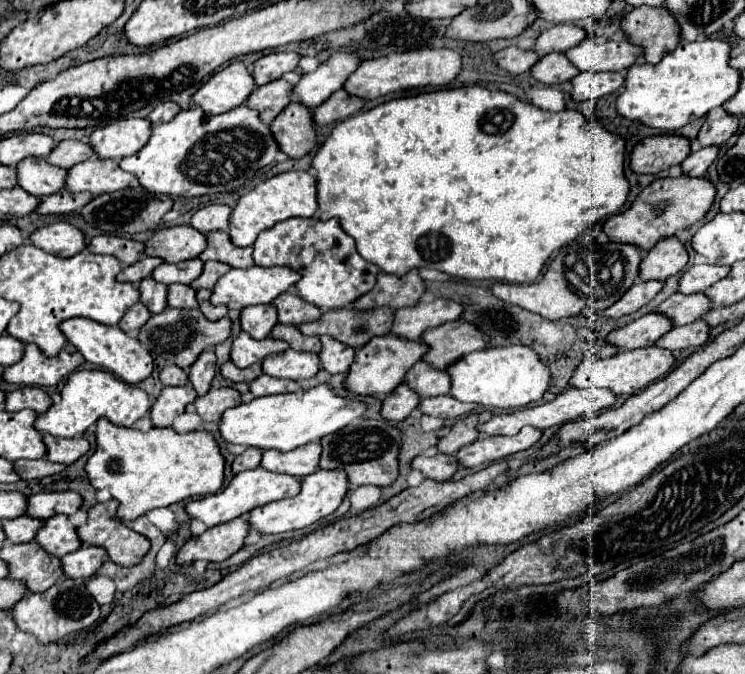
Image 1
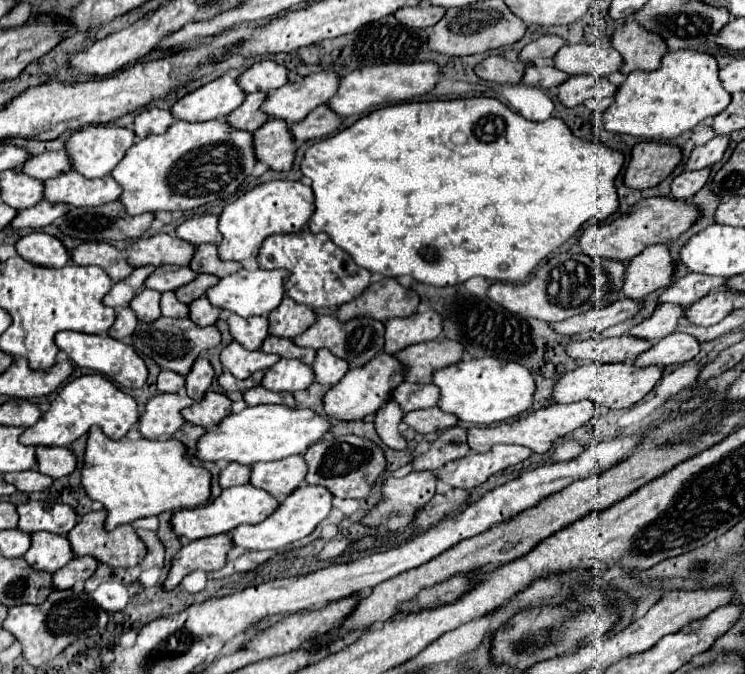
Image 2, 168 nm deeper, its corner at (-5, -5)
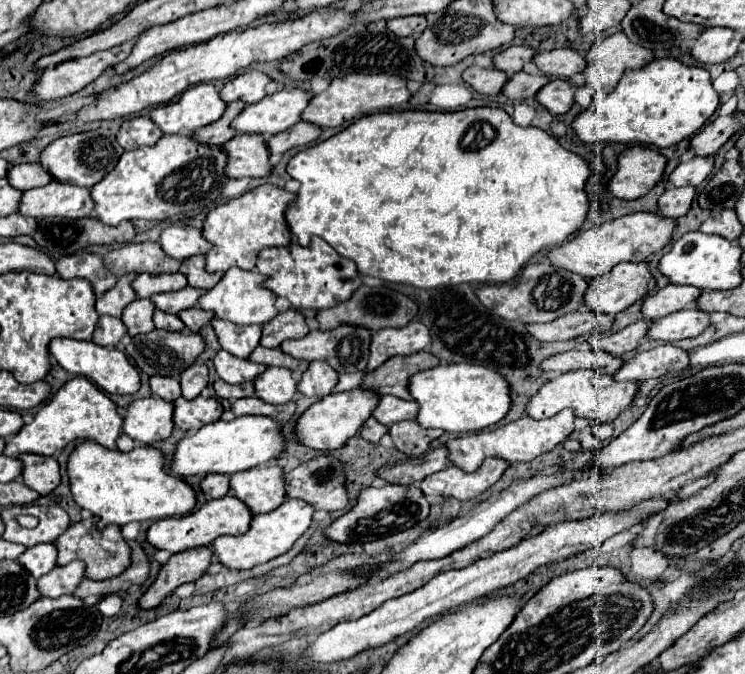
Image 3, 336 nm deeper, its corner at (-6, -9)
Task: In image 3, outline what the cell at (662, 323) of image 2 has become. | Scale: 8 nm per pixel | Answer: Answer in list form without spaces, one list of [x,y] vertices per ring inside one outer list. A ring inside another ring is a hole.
[[[639,321],[637,325],[629,325],[610,335],[600,335],[594,332],[587,339],[587,343],[594,351],[603,350],[615,356],[622,356],[639,345],[639,341],[645,337],[649,327],[651,327],[651,321]]]

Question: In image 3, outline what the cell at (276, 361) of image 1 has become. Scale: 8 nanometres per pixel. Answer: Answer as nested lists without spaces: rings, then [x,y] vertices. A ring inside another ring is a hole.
[[[269,367],[255,379],[255,397],[265,403],[281,405],[293,399],[297,393],[297,381],[285,367]]]

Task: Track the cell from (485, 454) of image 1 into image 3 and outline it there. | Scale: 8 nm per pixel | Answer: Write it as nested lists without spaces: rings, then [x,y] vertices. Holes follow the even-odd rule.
[[[489,457],[475,473],[463,473],[453,465],[421,481],[419,489],[425,497],[455,497],[459,501],[469,501],[479,497],[487,487],[491,487],[509,465]]]

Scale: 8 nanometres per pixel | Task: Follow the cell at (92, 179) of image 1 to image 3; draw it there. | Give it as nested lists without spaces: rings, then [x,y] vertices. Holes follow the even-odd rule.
[[[51,181],[45,187],[29,189],[19,201],[17,213],[33,219],[45,217],[65,217],[81,219],[91,211],[89,189],[79,189],[77,185]]]

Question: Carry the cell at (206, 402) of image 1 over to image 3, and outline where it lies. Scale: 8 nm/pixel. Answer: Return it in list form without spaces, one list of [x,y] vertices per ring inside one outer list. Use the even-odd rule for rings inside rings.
[[[179,397],[175,403],[175,413],[173,413],[173,423],[183,429],[183,431],[197,431],[207,423],[219,421],[223,407],[217,403],[217,399],[203,399],[195,397],[191,401]]]

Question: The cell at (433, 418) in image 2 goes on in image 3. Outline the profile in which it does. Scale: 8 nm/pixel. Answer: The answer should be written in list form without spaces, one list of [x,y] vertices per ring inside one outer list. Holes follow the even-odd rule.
[[[401,421],[389,427],[389,435],[393,439],[393,445],[409,455],[409,457],[421,457],[433,439],[439,439],[443,435],[441,429],[419,429],[415,421]]]

